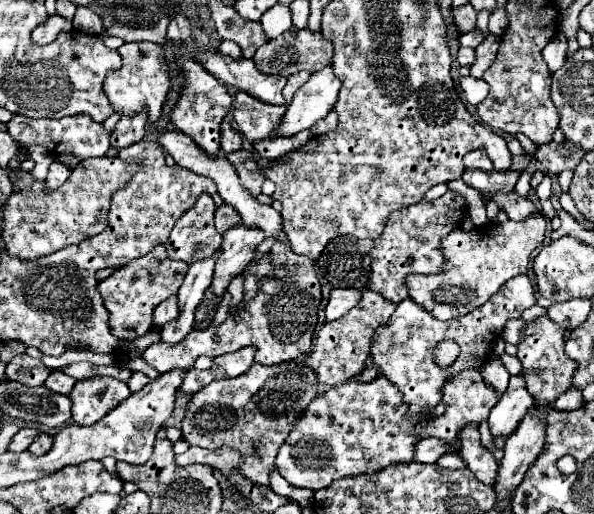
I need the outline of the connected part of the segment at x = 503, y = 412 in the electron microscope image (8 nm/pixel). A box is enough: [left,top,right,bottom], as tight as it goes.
[488,374,534,436]

